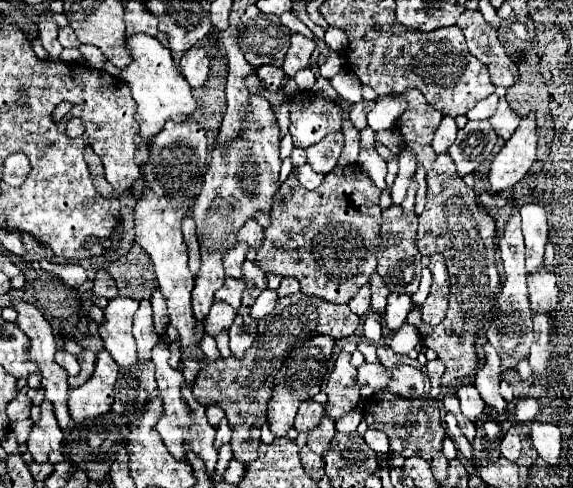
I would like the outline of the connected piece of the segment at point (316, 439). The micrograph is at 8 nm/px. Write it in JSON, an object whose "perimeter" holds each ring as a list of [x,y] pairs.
{"perimeter":[[[325,416],[321,420],[321,424],[307,434],[307,446],[313,452],[317,452],[319,456],[323,456],[329,450],[329,444],[331,444],[333,436],[335,436],[335,422],[331,422],[331,418]]]}

